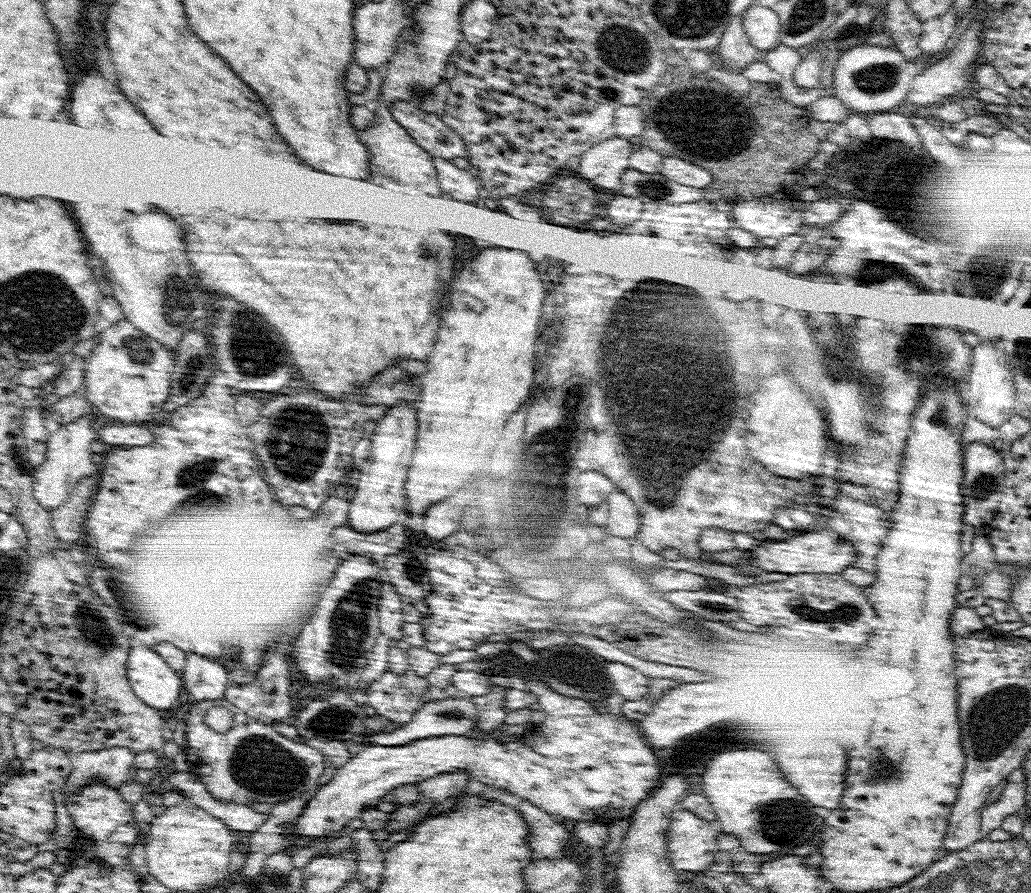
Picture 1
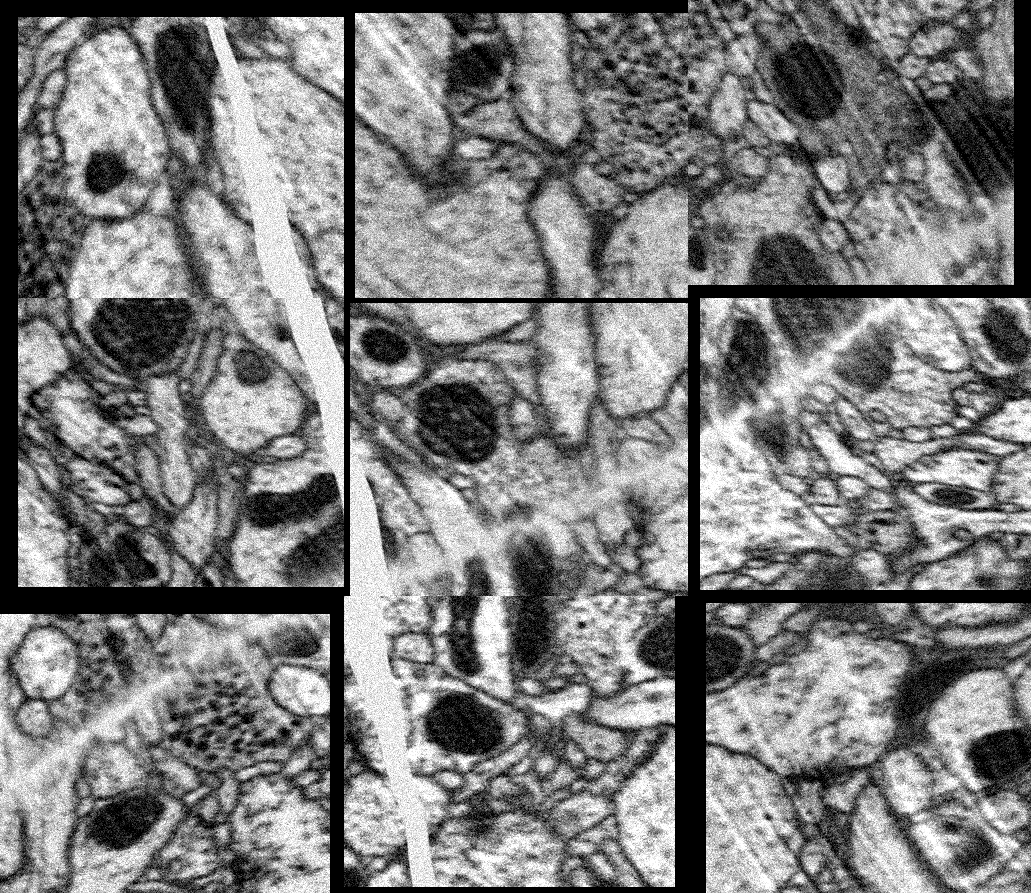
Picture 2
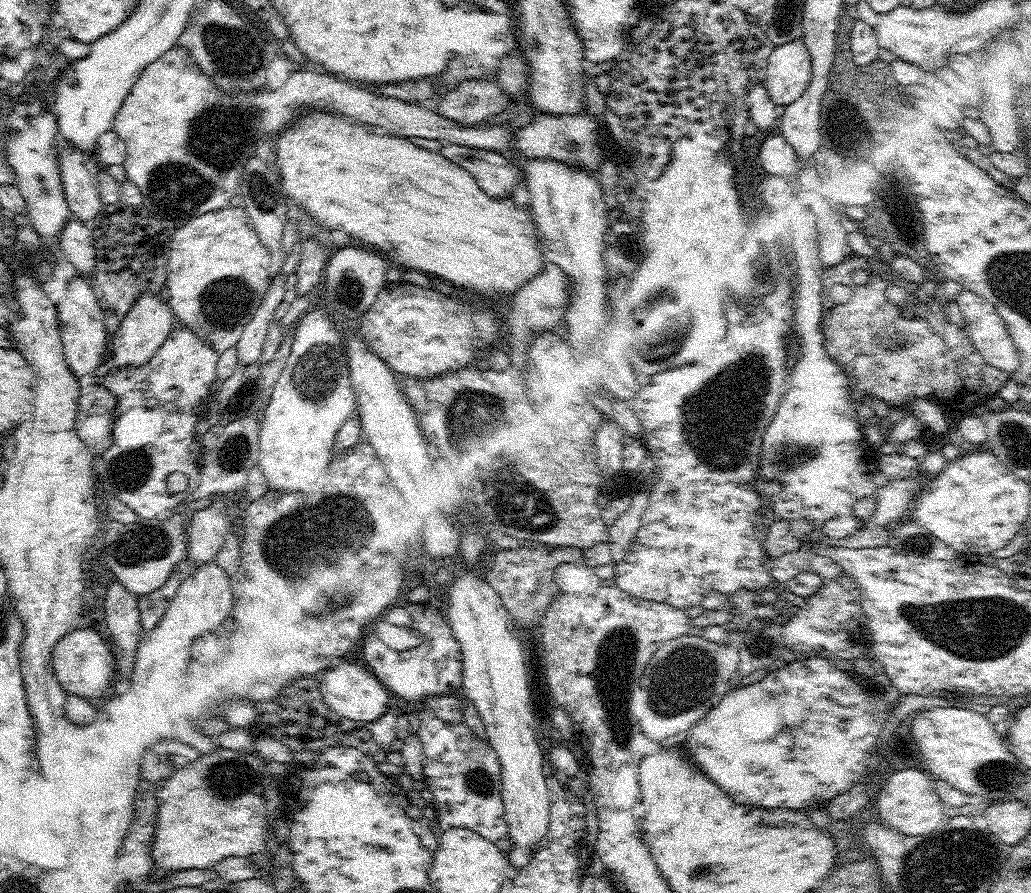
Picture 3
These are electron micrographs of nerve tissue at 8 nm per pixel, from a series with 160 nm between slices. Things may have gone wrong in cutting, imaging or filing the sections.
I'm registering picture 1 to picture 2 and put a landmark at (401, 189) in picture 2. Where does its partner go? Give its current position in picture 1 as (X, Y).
(297, 146)

